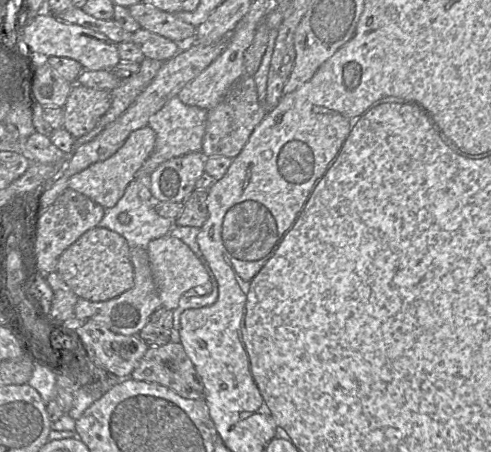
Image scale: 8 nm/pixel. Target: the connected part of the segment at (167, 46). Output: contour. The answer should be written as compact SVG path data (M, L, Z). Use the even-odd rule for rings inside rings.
M143 28L133 33L131 42L142 51L146 58L159 61L167 61L184 47L182 44Z

